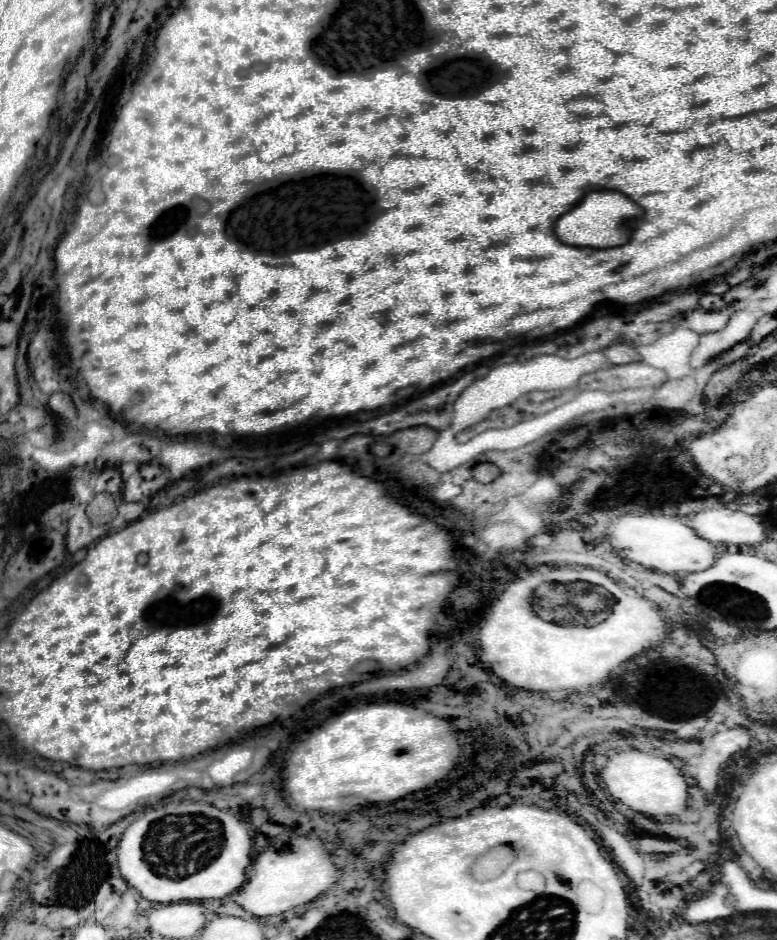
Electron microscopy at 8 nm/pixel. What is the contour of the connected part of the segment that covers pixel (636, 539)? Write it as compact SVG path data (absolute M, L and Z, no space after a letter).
M626 514L620 516L612 530L612 546L616 548L618 556L628 562L638 562L652 570L664 574L690 574L698 570L706 570L714 564L718 556L718 546L700 538L690 526L686 526L678 516L662 516L662 514Z

